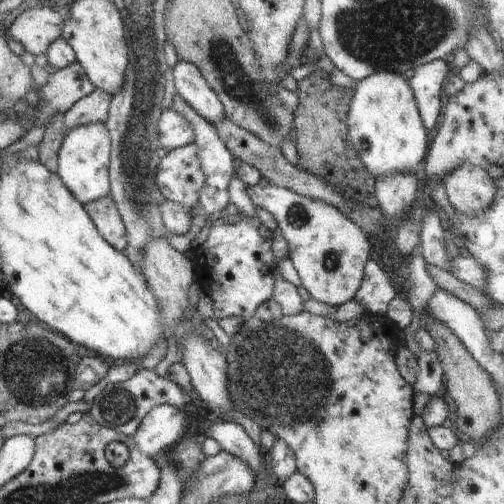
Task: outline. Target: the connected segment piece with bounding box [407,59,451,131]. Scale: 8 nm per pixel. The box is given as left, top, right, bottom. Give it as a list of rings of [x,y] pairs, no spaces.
[[[433,60],[417,66],[414,75],[409,78],[408,86],[416,99],[418,112],[426,130],[432,130],[438,124],[442,111],[442,84],[446,84],[451,73],[445,60]]]

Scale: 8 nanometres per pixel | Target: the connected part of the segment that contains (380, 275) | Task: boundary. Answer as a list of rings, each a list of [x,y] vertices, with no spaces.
[[[372,259],[363,268],[363,279],[353,298],[359,306],[374,316],[382,317],[387,313],[390,301],[397,295],[398,286],[394,276],[384,272],[384,268]]]

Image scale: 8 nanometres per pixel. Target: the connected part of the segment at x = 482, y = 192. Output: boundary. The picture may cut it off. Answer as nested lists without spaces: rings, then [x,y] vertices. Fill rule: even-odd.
[[[460,165],[443,180],[450,204],[463,215],[481,215],[493,205],[497,187],[479,166]]]

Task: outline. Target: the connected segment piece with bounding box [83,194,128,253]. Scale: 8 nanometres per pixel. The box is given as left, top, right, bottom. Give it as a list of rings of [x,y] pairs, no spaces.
[[[110,194],[83,205],[86,214],[92,219],[102,238],[110,246],[124,253],[127,243],[127,230]]]

